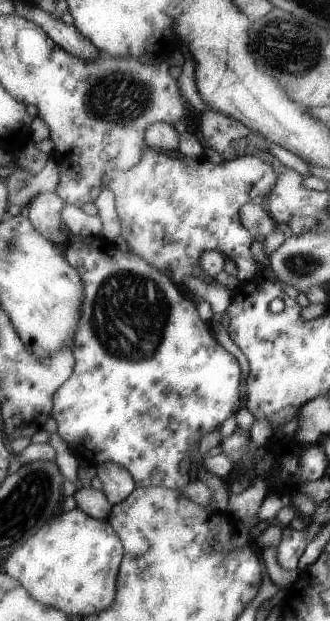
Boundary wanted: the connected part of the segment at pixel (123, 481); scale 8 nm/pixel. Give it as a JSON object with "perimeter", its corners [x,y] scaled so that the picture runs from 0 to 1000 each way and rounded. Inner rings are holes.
{"perimeter":[[[348,744],[297,746],[285,749],[294,767],[312,783],[309,791],[339,815],[364,813],[370,807],[415,786],[403,765],[382,752]]]}

